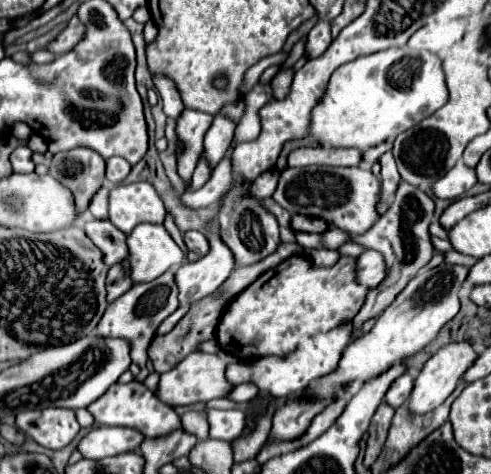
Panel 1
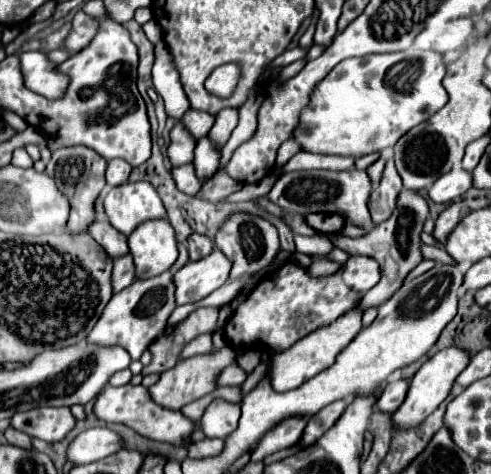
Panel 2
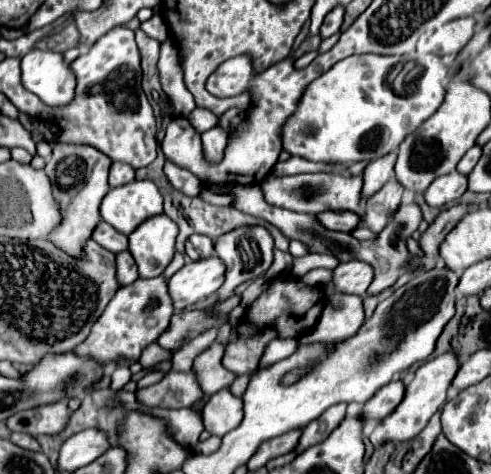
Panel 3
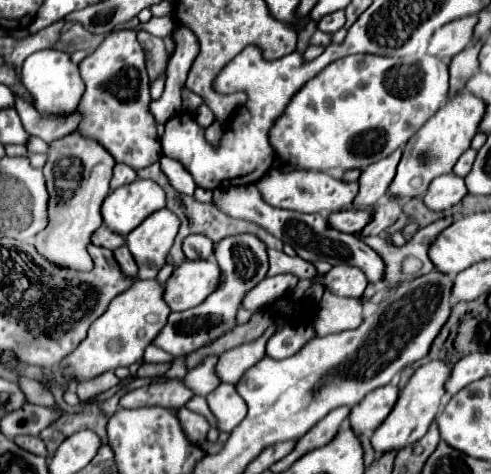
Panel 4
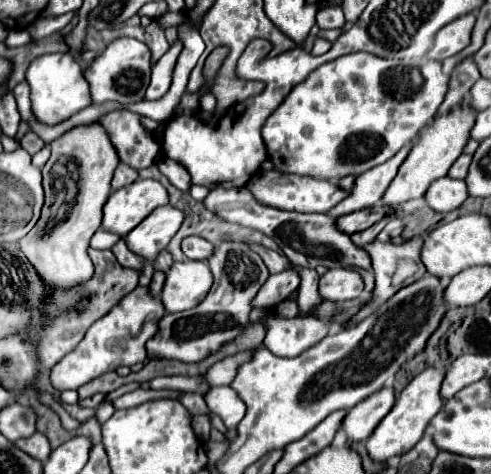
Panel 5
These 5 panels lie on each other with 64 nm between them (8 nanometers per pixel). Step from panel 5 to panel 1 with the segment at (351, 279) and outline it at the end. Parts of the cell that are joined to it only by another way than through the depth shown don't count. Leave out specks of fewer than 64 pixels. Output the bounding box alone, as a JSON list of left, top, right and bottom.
[356,252,386,288]

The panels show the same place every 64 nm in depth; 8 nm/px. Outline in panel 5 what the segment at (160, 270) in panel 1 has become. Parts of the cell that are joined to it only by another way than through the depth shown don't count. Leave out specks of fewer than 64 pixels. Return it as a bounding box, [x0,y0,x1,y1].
[124,204,184,286]

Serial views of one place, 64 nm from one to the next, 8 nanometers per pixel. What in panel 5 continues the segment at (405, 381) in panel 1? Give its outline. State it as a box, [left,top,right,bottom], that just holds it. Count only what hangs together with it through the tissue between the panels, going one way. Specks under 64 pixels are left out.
[342,386,394,442]

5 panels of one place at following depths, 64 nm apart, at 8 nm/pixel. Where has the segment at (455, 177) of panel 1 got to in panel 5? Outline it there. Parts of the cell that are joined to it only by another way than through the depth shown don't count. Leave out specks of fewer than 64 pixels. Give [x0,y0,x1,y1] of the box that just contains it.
[424,178,466,212]

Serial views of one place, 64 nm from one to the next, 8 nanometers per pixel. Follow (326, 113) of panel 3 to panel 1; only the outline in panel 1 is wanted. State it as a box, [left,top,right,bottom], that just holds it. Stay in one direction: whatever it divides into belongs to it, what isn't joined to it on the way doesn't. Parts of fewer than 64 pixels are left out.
[308,46,448,150]

